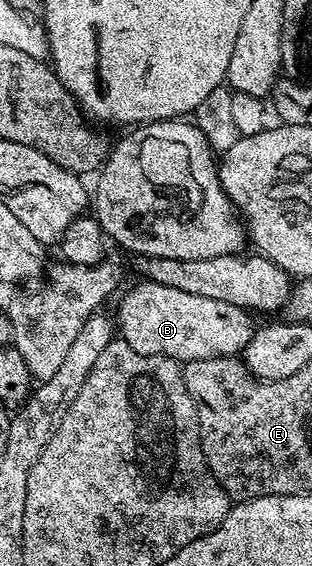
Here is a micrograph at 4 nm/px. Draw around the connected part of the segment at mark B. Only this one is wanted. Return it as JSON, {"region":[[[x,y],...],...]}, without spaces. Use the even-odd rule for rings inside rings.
{"region":[[[141,281],[138,287],[133,287],[121,299],[121,304],[117,307],[117,319],[115,318],[115,327],[119,332],[120,338],[131,349],[135,349],[135,353],[140,355],[160,355],[163,359],[176,361],[181,359],[182,364],[190,363],[191,361],[203,361],[204,359],[227,359],[230,357],[237,357],[244,352],[245,346],[251,341],[255,330],[255,323],[249,319],[250,316],[244,310],[238,307],[232,307],[223,302],[211,301],[209,297],[191,297],[191,293],[179,293],[179,289],[171,289],[167,285],[159,285],[158,283],[151,283],[148,281]]]}

